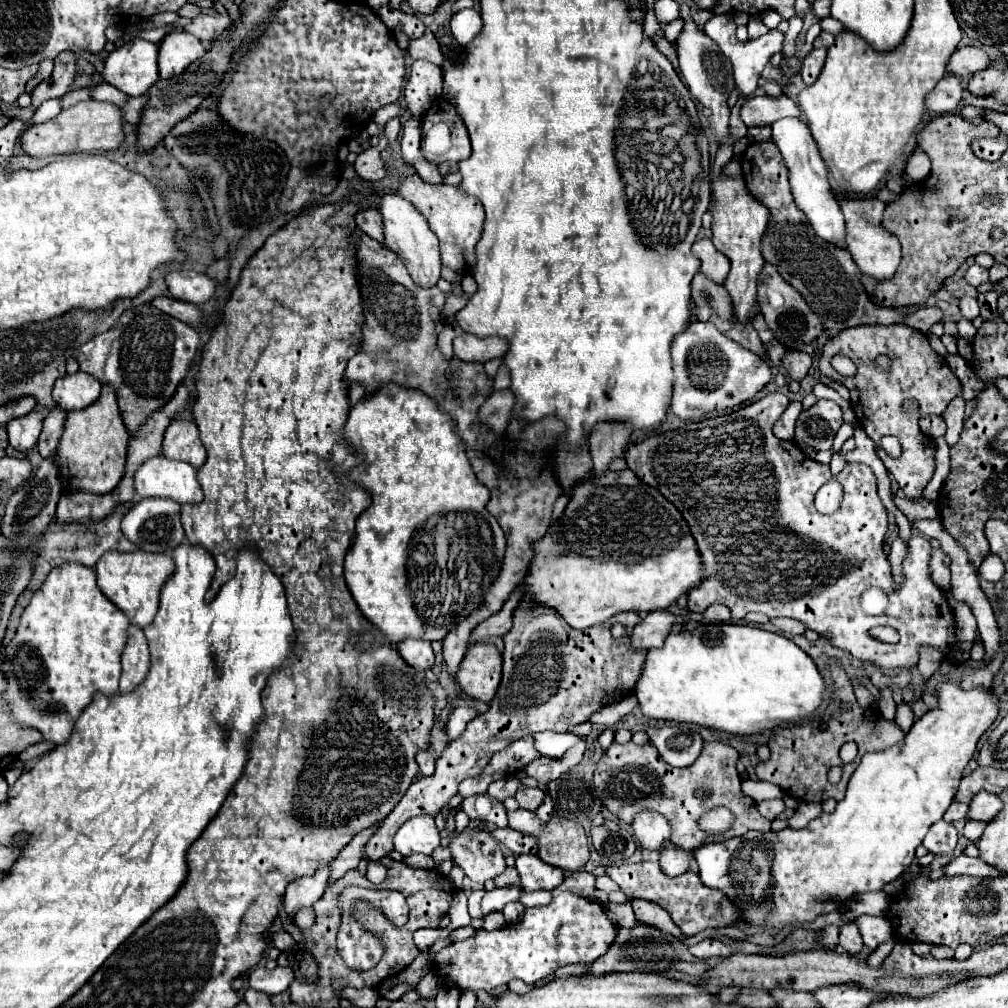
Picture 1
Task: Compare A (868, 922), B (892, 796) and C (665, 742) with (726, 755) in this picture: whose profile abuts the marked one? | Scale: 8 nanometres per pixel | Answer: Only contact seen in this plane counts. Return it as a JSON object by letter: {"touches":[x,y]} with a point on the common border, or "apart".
{"A":"apart","B":{"touches":[745,833]},"C":{"touches":[667,762]}}

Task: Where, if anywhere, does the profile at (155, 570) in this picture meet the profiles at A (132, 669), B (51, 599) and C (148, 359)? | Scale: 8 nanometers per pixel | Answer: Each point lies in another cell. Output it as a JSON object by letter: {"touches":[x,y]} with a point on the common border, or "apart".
{"A":{"touches":[137,625]},"B":{"touches":[109,599]},"C":"apart"}

